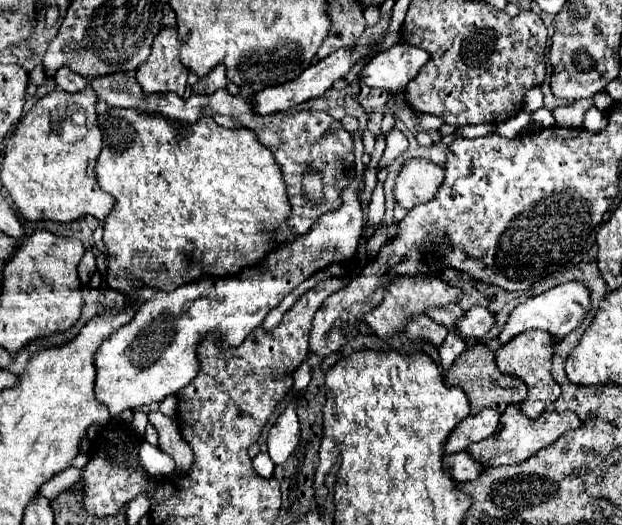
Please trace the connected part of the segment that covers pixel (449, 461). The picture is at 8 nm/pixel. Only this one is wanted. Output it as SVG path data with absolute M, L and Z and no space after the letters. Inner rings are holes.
M467 452L443 456L443 466L445 466L445 472L449 472L449 476L455 482L469 482L469 480L477 478L483 470L483 466L479 462L475 462Z

